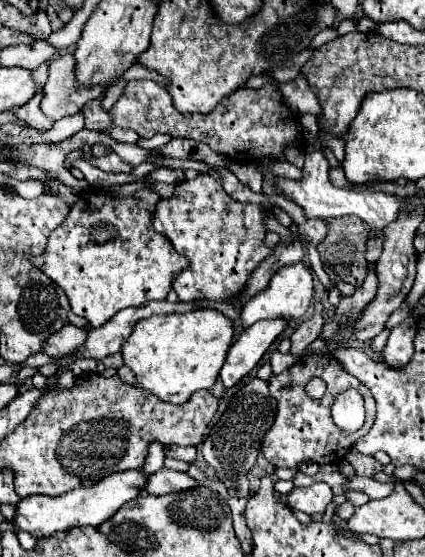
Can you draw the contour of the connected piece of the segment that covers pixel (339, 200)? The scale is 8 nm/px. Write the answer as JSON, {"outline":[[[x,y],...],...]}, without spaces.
{"outline":[[[314,150],[306,154],[306,164],[304,164],[304,178],[300,182],[288,180],[288,178],[276,178],[274,184],[304,210],[306,218],[338,218],[338,216],[358,216],[362,218],[370,228],[384,230],[384,226],[396,222],[398,214],[404,210],[404,202],[400,202],[398,196],[394,194],[384,194],[384,192],[372,192],[372,190],[340,190],[334,188],[328,182],[328,162],[322,150]]]}

